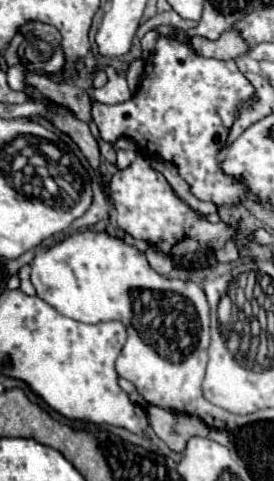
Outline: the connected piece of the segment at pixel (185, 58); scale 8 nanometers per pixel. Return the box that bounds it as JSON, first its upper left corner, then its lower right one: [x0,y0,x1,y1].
[93,37,253,205]

